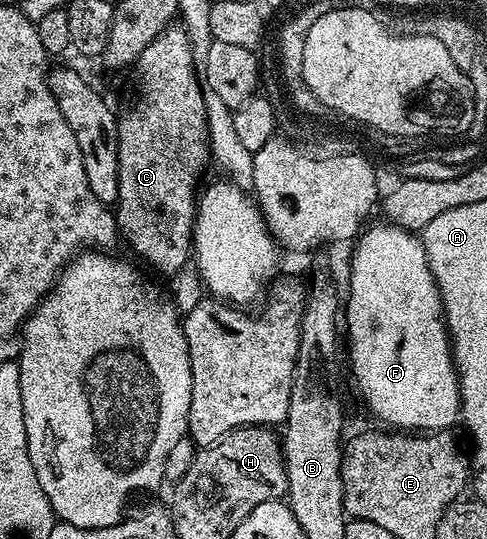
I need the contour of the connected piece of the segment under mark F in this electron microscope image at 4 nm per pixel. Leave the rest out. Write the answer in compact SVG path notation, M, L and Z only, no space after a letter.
M392 224L370 225L356 239L351 250L349 263L349 276L347 279L347 296L349 302L343 306L343 326L349 329L349 366L353 369L353 382L365 401L365 406L382 422L385 428L404 432L445 432L445 429L454 421L458 421L461 412L461 385L457 382L457 368L453 364L453 352L449 331L445 325L445 312L441 304L441 294L437 290L437 283L433 280L433 274L429 271L429 261L425 259L425 248L420 237L414 236L410 231Z

